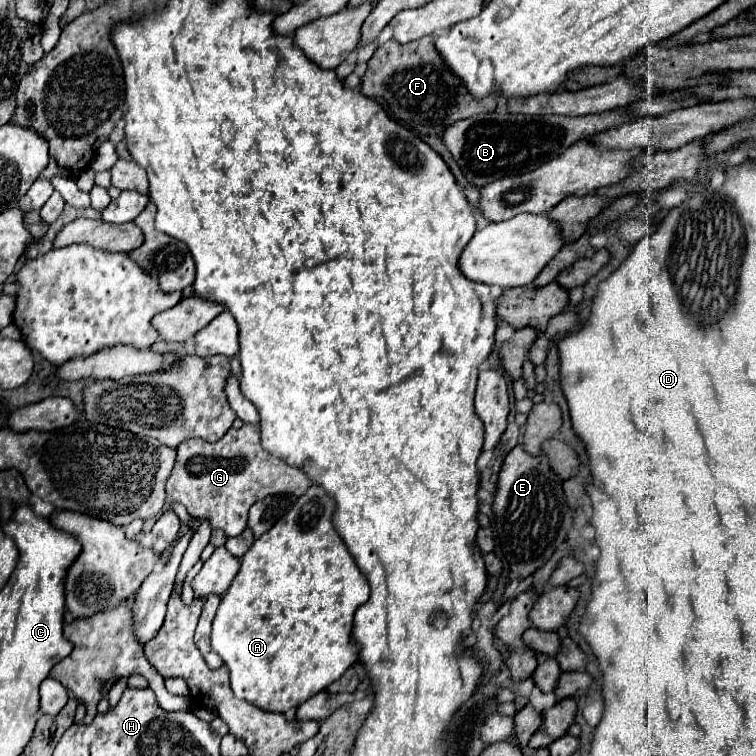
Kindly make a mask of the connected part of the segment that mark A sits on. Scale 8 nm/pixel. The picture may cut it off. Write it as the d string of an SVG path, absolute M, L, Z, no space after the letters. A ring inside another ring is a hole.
M311 485L283 521L277 521L241 557L241 569L215 613L211 645L231 671L231 689L235 697L263 711L285 713L301 705L359 659L359 647L351 637L353 613L369 599L369 583L337 535L333 511L331 495L321 485Z

